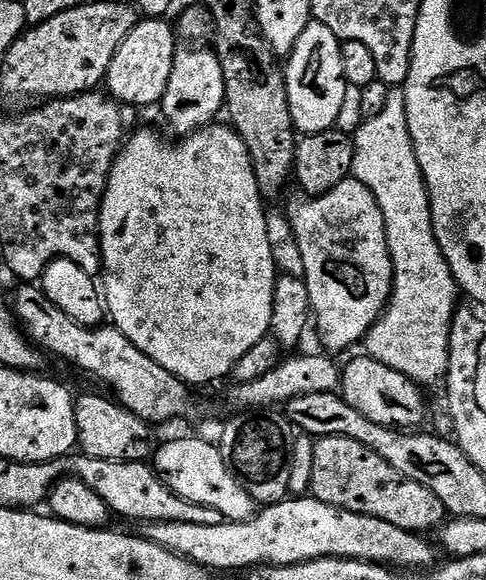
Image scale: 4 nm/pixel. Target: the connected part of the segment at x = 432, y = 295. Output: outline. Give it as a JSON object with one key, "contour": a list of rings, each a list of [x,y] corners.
{"contour":[[[389,89],[389,100],[385,100],[385,109],[377,116],[360,121],[359,131],[354,131],[353,168],[354,181],[365,184],[377,200],[385,220],[387,247],[393,264],[393,284],[391,300],[386,310],[380,314],[375,326],[367,333],[365,339],[366,353],[376,358],[381,364],[401,372],[407,379],[420,387],[427,388],[430,382],[442,383],[447,376],[449,364],[449,336],[451,335],[451,317],[455,314],[457,287],[451,275],[449,264],[437,244],[431,219],[431,201],[427,185],[417,164],[417,152],[409,136],[409,120],[405,108],[405,89]]]}

